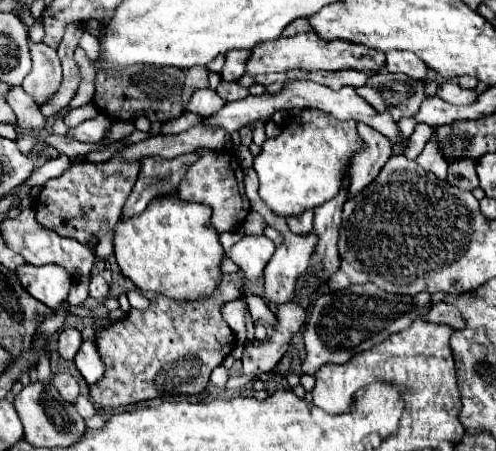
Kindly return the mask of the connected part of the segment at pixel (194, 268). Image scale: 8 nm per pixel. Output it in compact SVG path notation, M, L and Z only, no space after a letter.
M168 195L154 199L148 209L128 221L120 221L116 225L114 235L114 255L120 265L120 271L142 291L158 293L168 299L198 299L200 295L208 295L216 283L220 283L220 263L224 259L224 249L218 241L216 231L212 231L212 223L208 223L212 209L206 205L196 205L178 199L178 195Z

